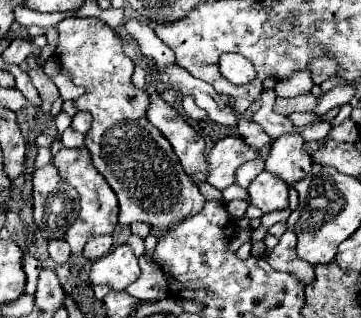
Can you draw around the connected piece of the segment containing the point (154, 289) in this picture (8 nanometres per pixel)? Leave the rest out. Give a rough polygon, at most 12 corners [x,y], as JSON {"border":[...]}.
{"border":[[138,258],[139,279],[125,291],[143,301],[169,295],[159,265]]}

